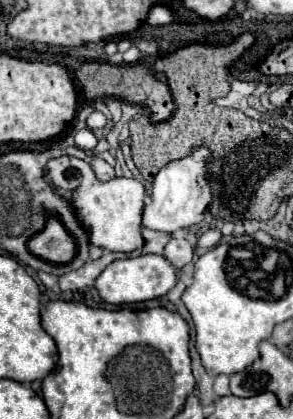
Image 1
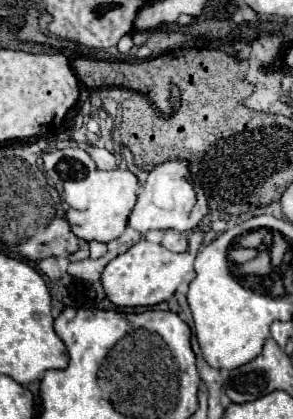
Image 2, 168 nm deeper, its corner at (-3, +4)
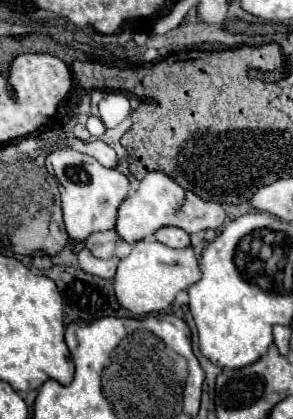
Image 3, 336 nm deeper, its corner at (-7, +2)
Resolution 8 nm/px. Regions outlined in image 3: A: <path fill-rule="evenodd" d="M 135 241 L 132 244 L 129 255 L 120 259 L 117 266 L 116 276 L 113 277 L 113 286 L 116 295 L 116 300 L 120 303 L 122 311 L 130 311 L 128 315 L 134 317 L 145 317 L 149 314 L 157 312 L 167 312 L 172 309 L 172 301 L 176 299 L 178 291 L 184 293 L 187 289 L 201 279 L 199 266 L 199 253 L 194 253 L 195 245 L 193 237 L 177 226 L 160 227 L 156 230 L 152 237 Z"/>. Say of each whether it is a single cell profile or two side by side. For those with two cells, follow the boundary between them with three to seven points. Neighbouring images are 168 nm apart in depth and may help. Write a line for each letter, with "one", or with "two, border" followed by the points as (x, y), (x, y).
A: two, border (152, 236), (154, 239), (173, 248), (182, 248), (192, 243)

